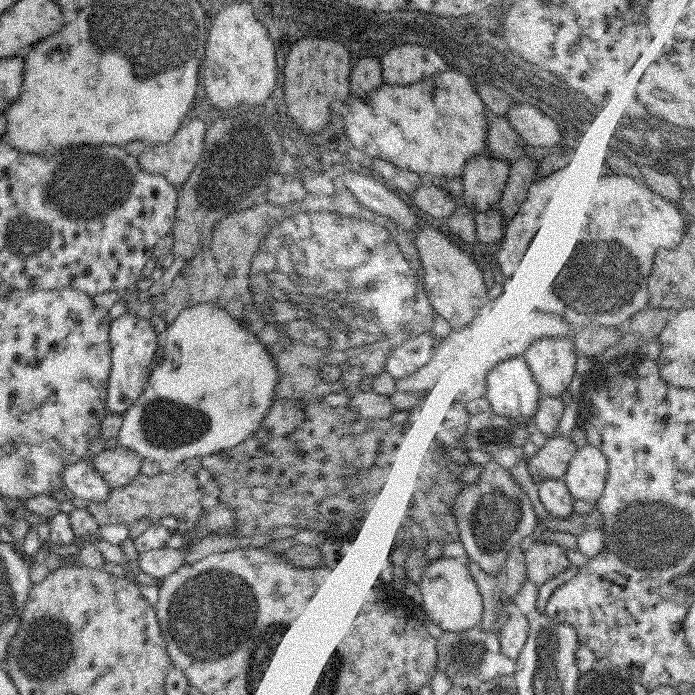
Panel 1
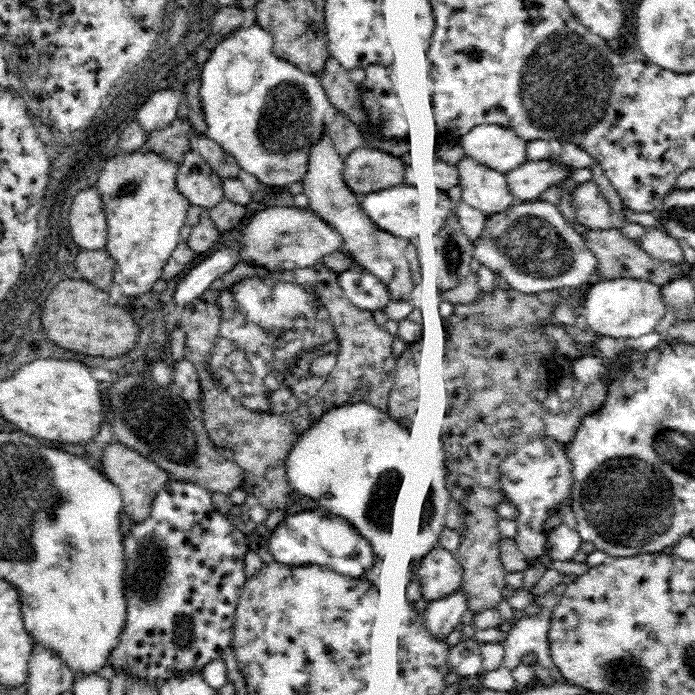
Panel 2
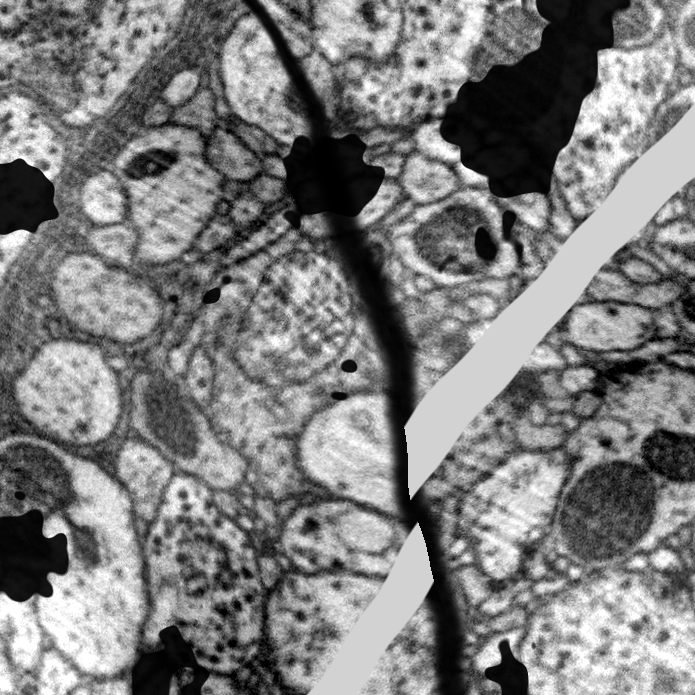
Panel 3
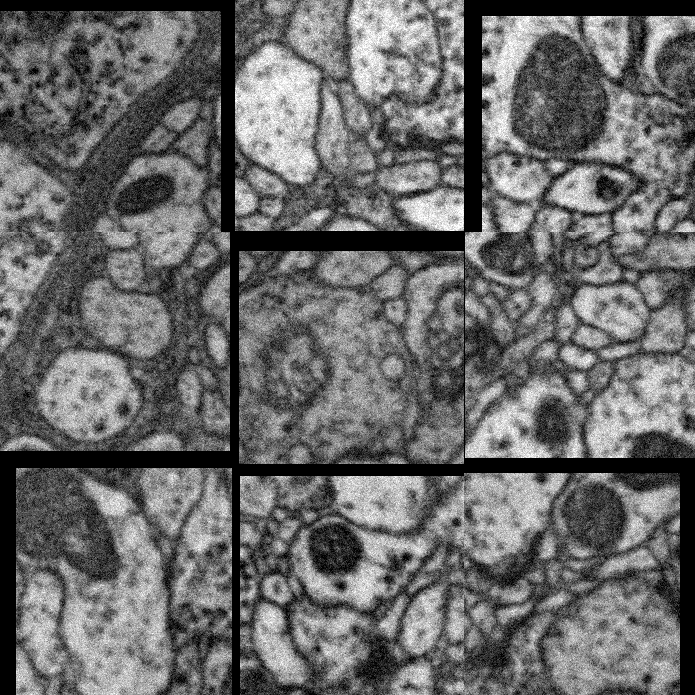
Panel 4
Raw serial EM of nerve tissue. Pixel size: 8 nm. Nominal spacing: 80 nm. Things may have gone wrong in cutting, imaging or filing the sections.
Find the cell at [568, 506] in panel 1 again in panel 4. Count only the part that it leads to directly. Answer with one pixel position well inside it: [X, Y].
[587, 188]

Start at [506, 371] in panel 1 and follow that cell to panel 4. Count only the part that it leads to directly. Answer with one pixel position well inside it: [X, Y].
[445, 211]

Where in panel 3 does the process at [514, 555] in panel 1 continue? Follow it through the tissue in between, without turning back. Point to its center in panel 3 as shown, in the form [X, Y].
[608, 286]

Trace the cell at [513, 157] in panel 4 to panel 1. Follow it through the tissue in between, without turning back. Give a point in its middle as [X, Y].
[587, 473]

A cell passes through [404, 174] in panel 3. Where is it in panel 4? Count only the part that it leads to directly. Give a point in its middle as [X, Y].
[514, 219]

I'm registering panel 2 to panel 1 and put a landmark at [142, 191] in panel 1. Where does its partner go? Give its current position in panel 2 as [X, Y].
[163, 517]

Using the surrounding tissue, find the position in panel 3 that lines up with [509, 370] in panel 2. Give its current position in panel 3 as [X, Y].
[434, 374]

